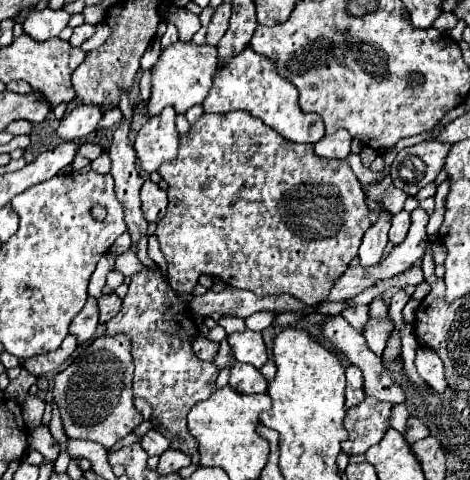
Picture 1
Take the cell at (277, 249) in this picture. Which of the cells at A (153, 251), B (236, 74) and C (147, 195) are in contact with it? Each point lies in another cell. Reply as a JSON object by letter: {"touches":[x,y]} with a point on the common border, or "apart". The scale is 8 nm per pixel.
{"A":{"touches":[164,256]},"B":{"touches":[264,123]},"C":{"touches":[166,207]}}

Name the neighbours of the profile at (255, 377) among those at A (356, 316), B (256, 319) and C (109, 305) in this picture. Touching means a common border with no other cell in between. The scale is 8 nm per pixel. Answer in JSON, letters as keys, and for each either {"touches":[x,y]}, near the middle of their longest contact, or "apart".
{"A":"apart","B":"apart","C":"apart"}

